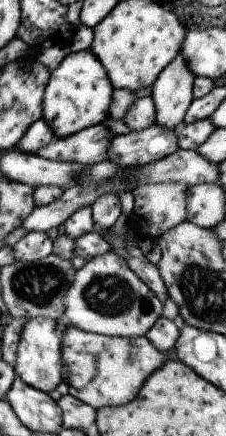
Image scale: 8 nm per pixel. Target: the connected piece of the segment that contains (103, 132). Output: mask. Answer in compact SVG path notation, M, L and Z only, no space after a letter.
M102 122L84 128L65 138L53 139L49 144L38 148L34 154L57 162L78 162L89 165L107 159L107 151L113 134Z

